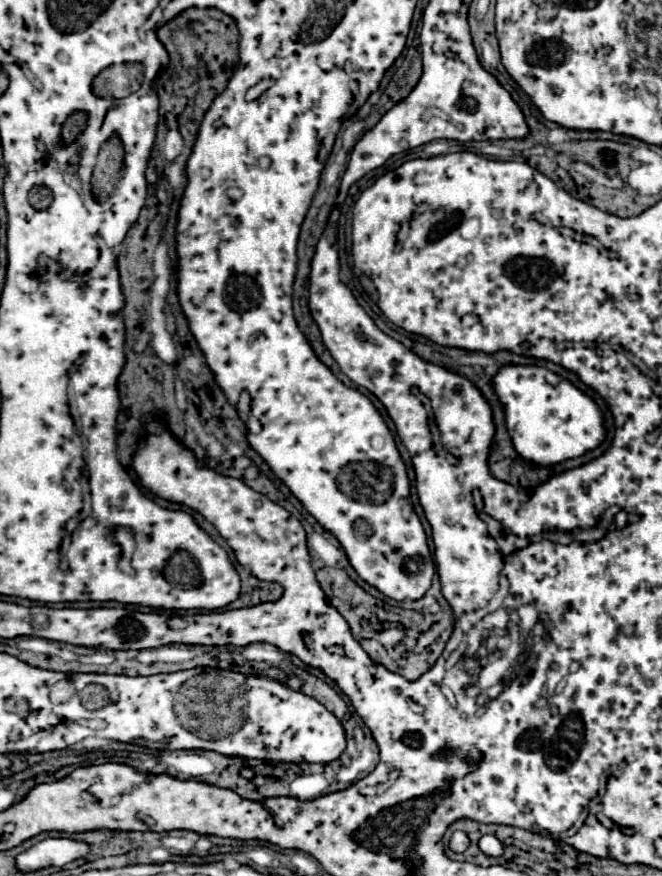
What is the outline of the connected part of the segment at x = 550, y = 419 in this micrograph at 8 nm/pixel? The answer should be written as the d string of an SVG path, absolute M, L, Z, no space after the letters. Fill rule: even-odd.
M503 367L495 375L495 391L505 405L507 429L517 453L531 463L553 465L579 457L595 449L605 437L603 415L597 403L545 367Z

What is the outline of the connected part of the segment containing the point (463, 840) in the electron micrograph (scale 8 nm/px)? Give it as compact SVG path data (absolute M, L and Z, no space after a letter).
M455 831L453 837L451 837L449 847L451 847L455 853L461 853L461 851L465 851L465 849L469 847L469 837L467 837L465 833L461 833L461 831Z

